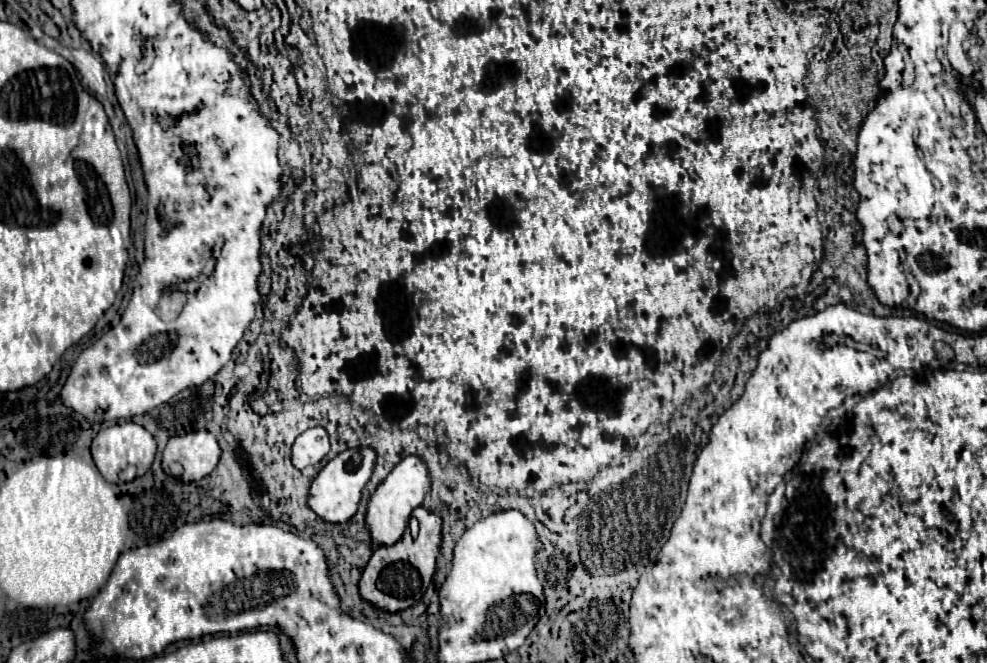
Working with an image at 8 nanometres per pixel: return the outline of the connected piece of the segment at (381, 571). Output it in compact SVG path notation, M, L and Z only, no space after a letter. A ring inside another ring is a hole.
M419 507L419 519L423 525L423 531L421 531L423 539L415 541L407 529L395 545L381 545L373 551L367 563L367 569L363 571L361 583L359 583L359 591L365 601L371 601L373 605L385 611L391 611L391 613L403 611L411 607L415 601L419 601L419 597L423 595L421 589L427 589L427 583L431 583L431 577L437 567L439 551L441 551L443 519L423 507ZM377 583L381 587L377 587Z

